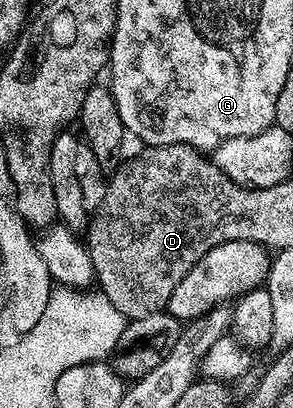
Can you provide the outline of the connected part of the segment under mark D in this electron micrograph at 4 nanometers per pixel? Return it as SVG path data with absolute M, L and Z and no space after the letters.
M185 143L158 145L157 147L145 146L140 150L144 151L138 152L129 163L122 164L116 172L111 172L106 189L106 201L102 201L102 205L91 216L86 227L86 232L88 231L86 246L90 253L90 261L96 270L95 282L98 287L100 283L99 290L107 299L114 300L118 313L122 313L125 320L128 321L138 317L146 317L151 311L165 310L170 301L170 293L174 293L174 289L178 289L178 281L182 281L182 277L186 277L186 273L190 273L190 269L194 269L194 265L198 265L198 261L202 261L202 257L206 257L210 253L210 249L214 249L226 241L260 243L260 231L255 231L252 228L252 203L246 202L247 195L252 191L251 187L239 187L238 184L224 176L211 158L206 159L202 156L205 154Z

